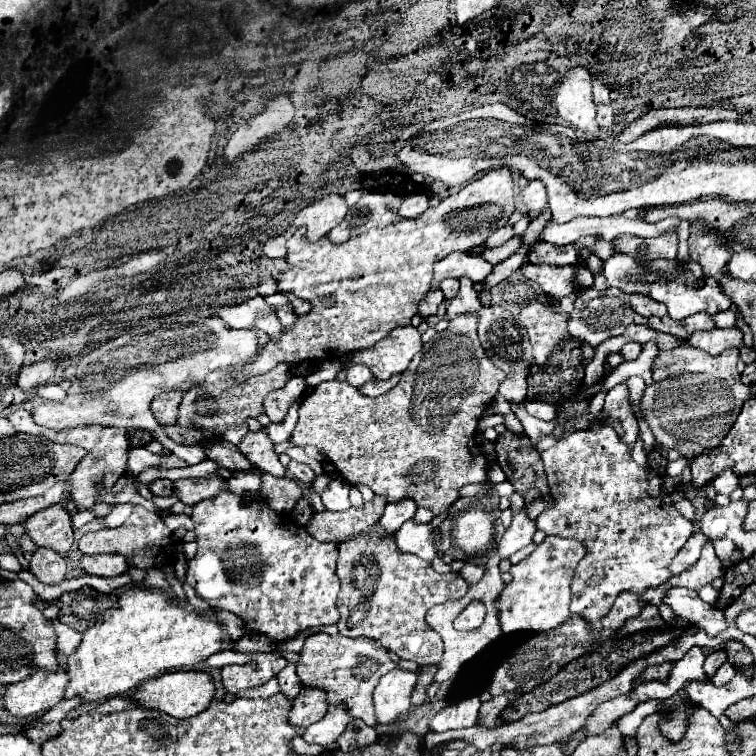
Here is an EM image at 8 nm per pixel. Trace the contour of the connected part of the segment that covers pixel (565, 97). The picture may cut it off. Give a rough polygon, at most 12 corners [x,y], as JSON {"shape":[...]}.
{"shape":[[565,73],[555,97],[559,115],[577,131],[597,135],[591,75]]}

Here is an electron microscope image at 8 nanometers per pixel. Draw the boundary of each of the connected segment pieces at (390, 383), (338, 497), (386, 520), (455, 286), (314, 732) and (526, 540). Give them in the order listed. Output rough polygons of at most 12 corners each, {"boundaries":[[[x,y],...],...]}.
{"boundaries":[[[401,375],[373,379],[361,387],[363,395],[379,397],[395,387]],[[333,479],[321,493],[327,511],[351,507],[351,485]],[[411,499],[389,503],[379,519],[383,533],[393,535],[417,505]],[[443,279],[445,299],[453,299],[459,291],[459,279]],[[345,707],[325,717],[303,731],[307,743],[329,747],[355,721]],[[521,511],[503,533],[497,553],[509,559],[527,547],[535,523]]]}

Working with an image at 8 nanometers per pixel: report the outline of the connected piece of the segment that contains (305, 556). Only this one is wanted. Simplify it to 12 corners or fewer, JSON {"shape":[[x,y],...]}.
{"shape":[[227,487],[187,583],[253,633],[337,623],[337,543]]}

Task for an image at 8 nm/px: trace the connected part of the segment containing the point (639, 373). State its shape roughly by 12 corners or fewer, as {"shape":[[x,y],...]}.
{"shape":[[647,341],[635,361],[623,363],[627,377],[652,381],[657,341]]}

